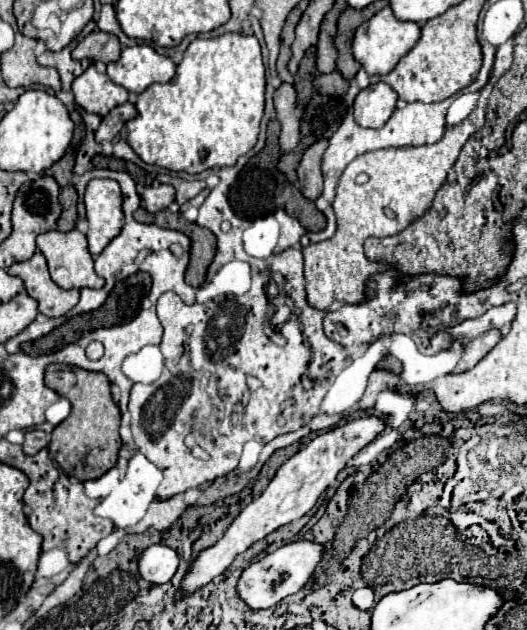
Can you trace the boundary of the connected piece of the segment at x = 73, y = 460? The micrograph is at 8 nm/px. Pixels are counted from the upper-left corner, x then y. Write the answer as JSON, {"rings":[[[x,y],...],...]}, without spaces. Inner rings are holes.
{"rings":[[[50,364],[46,368],[46,386],[72,402],[70,416],[58,424],[50,440],[50,456],[58,466],[82,482],[96,480],[116,466],[120,440],[120,410],[110,394],[110,380],[100,372],[88,372],[68,364]]]}

